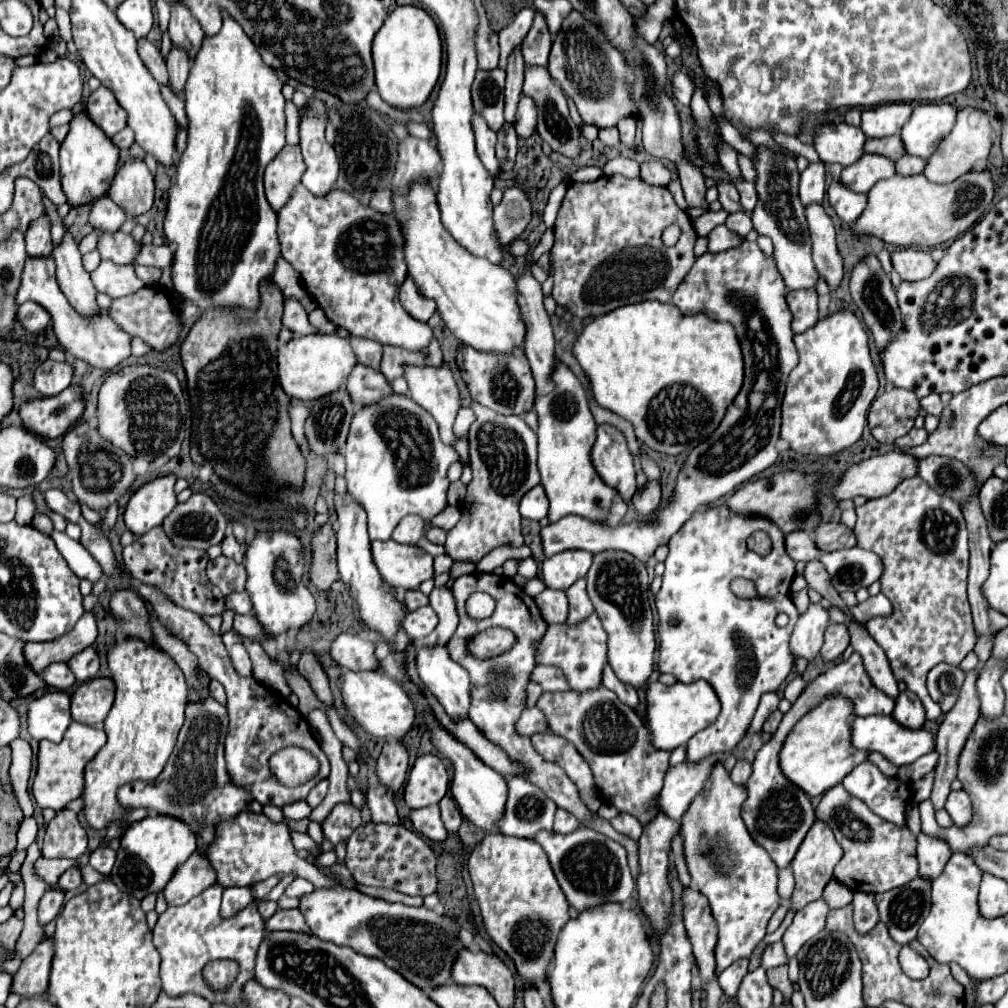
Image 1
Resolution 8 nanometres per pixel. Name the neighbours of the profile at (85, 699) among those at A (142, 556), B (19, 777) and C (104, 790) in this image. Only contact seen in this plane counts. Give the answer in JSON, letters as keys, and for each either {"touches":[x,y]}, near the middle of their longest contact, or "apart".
{"A":"apart","B":"apart","C":{"touches":[112,702]}}

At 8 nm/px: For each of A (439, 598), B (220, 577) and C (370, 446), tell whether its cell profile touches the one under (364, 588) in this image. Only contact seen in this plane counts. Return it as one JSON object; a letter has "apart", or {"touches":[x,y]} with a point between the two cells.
{"A":"apart","B":"apart","C":{"touches":[364,511]}}

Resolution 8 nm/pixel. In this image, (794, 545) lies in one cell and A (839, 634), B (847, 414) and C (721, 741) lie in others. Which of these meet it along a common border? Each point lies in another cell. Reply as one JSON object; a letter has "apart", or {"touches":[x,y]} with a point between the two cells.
{"A":"apart","B":"apart","C":{"touches":[786,549]}}

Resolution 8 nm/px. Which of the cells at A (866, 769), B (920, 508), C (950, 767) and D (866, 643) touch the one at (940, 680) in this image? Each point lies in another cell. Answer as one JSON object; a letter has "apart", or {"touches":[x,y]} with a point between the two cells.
{"A":"apart","B":{"touches":[926,684]},"C":{"touches":[958,694]},"D":"apart"}

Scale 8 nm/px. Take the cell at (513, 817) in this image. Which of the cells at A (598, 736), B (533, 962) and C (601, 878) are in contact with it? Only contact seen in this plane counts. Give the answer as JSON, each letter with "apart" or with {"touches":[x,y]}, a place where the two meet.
{"A":"apart","B":{"touches":[514,836]},"C":{"touches":[541,830]}}

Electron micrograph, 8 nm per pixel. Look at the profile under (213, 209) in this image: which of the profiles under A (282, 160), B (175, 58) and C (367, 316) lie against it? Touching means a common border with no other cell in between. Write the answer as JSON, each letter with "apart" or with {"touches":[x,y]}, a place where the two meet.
{"A":{"touches":[263,181]},"B":{"touches":[188,76]},"C":{"touches":[277,234]}}

